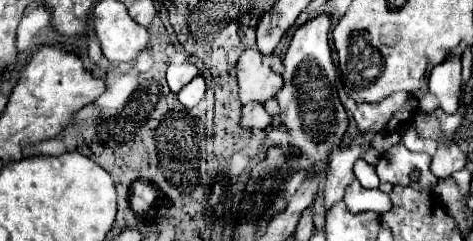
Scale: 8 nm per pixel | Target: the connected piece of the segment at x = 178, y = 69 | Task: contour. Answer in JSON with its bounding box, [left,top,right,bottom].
[167,63,199,93]

